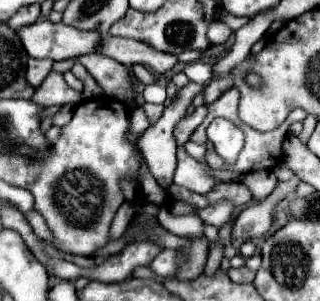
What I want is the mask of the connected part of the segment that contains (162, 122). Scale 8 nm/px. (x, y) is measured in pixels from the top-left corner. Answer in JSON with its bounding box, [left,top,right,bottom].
[139,82,205,188]

